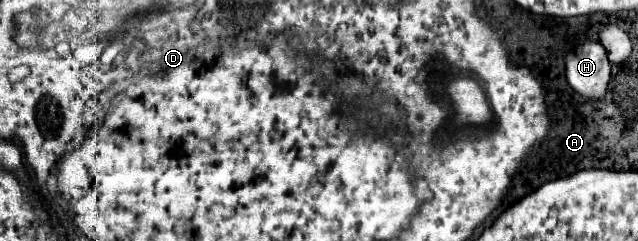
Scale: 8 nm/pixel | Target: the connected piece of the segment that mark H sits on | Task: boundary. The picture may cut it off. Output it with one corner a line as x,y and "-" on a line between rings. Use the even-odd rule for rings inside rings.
584,41
566,53
566,79
584,97
600,99
610,81
610,61
598,41

